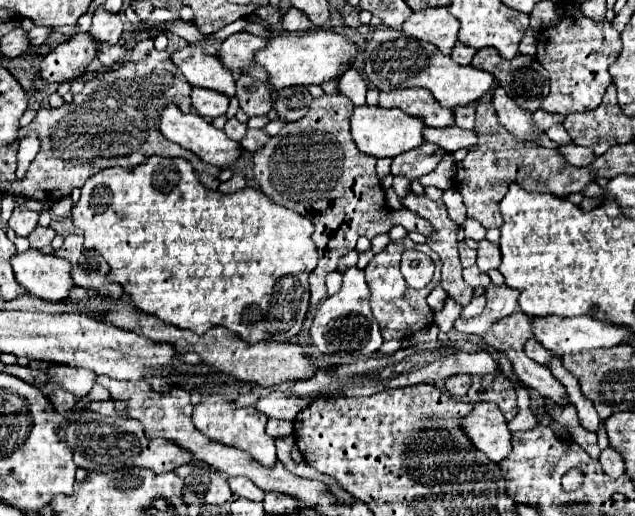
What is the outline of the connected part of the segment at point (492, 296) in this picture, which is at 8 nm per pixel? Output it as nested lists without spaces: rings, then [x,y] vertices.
[[[489,284],[487,292],[487,306],[485,310],[477,316],[477,318],[461,318],[457,316],[453,328],[465,334],[485,334],[495,322],[499,322],[501,318],[517,312],[517,290],[509,288],[509,286],[495,286]]]

